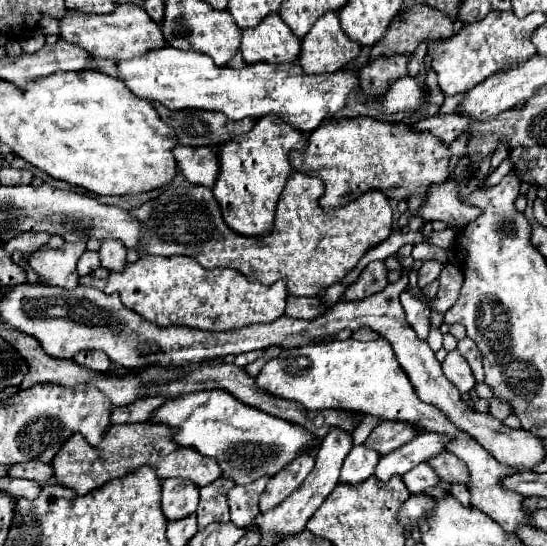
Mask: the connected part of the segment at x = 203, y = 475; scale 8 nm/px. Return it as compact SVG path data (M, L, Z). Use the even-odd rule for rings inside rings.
M113 424L107 428L103 440L99 446L87 444L87 440L81 434L73 434L61 450L55 454L51 466L53 466L53 476L61 486L67 486L75 490L79 496L103 486L111 478L119 478L143 464L149 464L157 470L157 476L161 480L165 478L183 478L189 482L195 482L195 486L207 486L215 482L221 476L221 468L215 460L205 458L199 454L195 448L185 448L177 446L171 440L171 434L157 434L151 430L151 424Z

